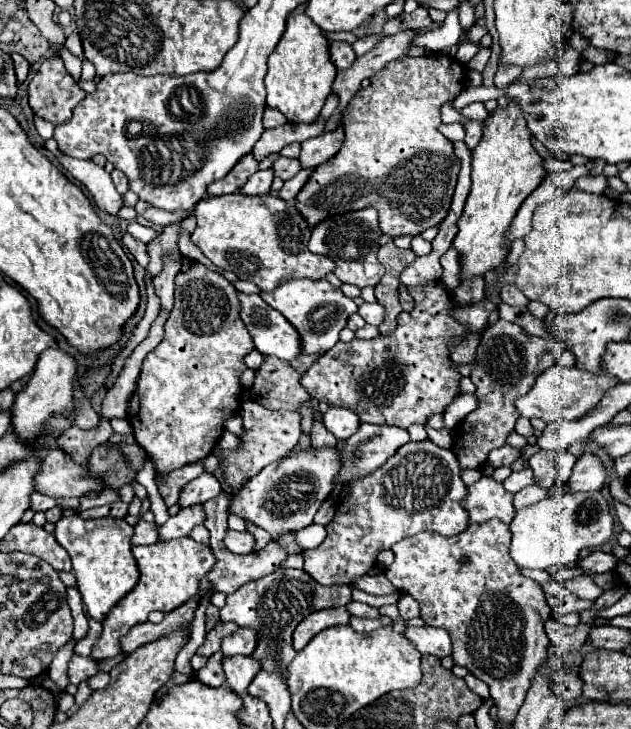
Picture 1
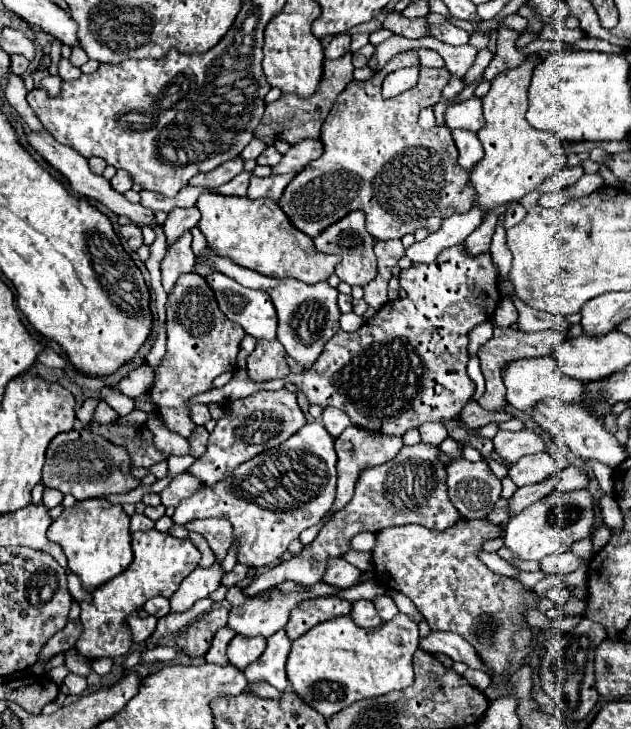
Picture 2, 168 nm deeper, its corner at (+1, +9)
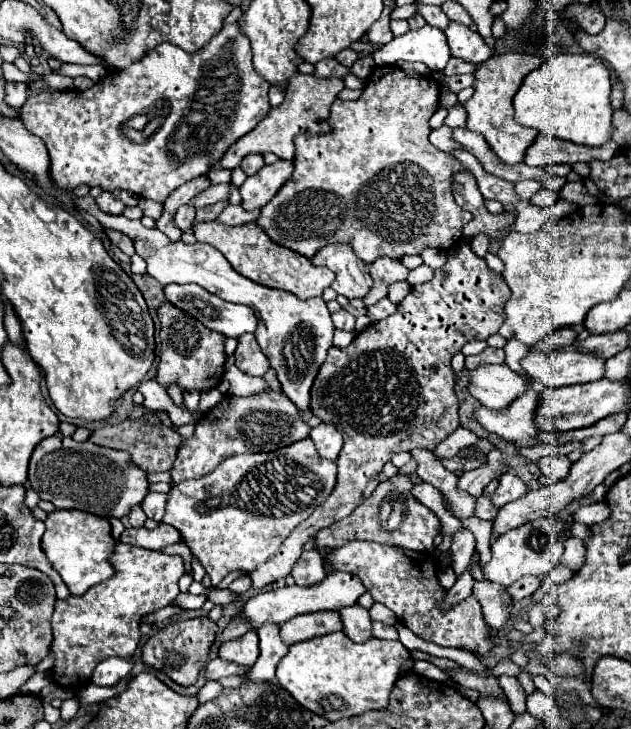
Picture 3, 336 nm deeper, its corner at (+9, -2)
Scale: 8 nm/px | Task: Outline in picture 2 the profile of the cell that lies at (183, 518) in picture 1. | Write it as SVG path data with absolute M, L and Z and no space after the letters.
M319 420L305 424L285 444L239 464L229 478L213 486L203 484L191 498L175 508L175 524L187 524L193 518L227 518L233 526L233 544L237 544L237 564L263 568L279 560L299 534L317 524L335 500L337 454L333 438Z

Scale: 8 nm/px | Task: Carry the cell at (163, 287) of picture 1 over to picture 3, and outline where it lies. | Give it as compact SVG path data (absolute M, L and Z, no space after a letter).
M183 205L177 209L177 215L173 217L173 223L181 229L181 231L189 231L191 225L195 221L195 209L189 205Z

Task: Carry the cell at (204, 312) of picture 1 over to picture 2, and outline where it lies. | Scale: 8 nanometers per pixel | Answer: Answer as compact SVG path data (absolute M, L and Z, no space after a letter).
M183 274L175 282L167 296L167 352L159 368L155 368L155 382L149 390L151 400L157 404L157 412L165 420L171 432L189 438L195 424L189 418L187 400L195 394L211 390L211 382L223 374L237 368L239 342L245 330L227 320L225 314L213 302L213 292L199 274Z

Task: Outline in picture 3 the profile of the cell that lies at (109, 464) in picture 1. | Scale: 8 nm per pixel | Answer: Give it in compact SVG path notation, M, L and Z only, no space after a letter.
M137 419L137 421L123 421L119 425L99 427L91 433L91 441L101 447L127 451L131 453L133 463L137 463L137 467L141 467L145 473L159 473L159 471L171 471L177 457L177 447L181 445L183 437L167 425L153 427L153 425L147 425L143 419Z

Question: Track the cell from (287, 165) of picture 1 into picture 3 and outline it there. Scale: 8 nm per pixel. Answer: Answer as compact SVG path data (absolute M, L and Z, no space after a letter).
M247 155L247 157L241 161L241 169L245 171L245 175L253 175L253 173L259 171L263 165L265 165L263 155Z

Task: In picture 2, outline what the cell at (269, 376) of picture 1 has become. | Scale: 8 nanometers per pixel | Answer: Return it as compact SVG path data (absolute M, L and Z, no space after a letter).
M257 340L255 350L247 358L247 372L251 380L265 382L273 378L285 378L289 374L289 366L285 360L285 348L279 340Z

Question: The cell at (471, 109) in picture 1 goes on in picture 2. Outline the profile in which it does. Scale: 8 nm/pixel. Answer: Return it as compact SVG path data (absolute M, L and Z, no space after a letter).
M475 96L455 106L449 106L443 116L445 116L445 126L449 130L459 128L459 130L479 132L485 126L485 120L481 116L481 100Z

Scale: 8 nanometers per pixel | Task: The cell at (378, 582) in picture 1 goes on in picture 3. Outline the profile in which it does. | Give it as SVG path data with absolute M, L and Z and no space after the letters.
M303 551L301 559L297 559L297 563L293 565L291 575L295 577L295 583L301 587L321 583L321 579L325 579L325 571L323 571L323 557L319 555L319 551Z

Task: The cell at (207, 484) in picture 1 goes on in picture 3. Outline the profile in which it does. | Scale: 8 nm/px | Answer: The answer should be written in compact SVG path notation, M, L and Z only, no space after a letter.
M147 493L147 497L143 499L141 507L145 511L145 515L157 523L163 521L165 515L165 503L167 503L169 495L167 493Z

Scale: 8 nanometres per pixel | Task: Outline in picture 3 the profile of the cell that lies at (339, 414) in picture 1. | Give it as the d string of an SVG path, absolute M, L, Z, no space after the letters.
M321 423L315 429L311 429L309 437L315 443L315 447L317 447L317 451L319 451L321 457L331 459L331 461L337 459L341 447L343 447L343 437L341 437L341 433L333 425Z

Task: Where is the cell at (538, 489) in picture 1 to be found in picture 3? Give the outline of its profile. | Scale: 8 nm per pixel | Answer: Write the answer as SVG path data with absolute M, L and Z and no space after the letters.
M461 529L459 533L453 535L453 545L451 545L451 551L453 551L453 569L457 573L457 577L467 569L467 565L471 563L471 555L475 551L475 537L469 529Z

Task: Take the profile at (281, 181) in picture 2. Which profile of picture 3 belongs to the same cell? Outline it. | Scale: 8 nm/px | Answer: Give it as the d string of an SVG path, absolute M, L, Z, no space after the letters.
M241 203L237 205L227 205L223 209L223 213L219 215L219 221L223 221L225 225L243 225L243 223L251 223L257 221L261 209L253 209L253 211L245 211L241 207Z

